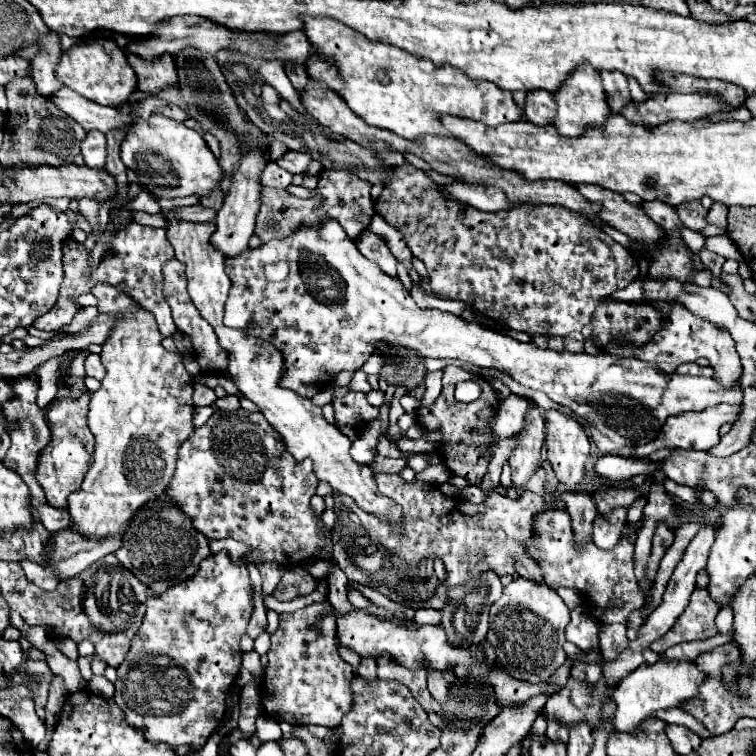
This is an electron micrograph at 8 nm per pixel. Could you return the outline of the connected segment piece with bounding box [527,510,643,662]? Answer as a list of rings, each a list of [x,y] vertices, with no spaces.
[[[545,510],[535,522],[535,530],[539,538],[533,536],[527,542],[527,556],[543,564],[543,574],[547,576],[547,584],[553,590],[559,586],[571,586],[587,596],[589,614],[597,616],[601,622],[599,640],[603,662],[617,660],[617,656],[629,646],[629,640],[625,636],[627,616],[643,606],[643,596],[639,596],[637,578],[633,574],[633,544],[623,538],[623,544],[619,544],[619,548],[613,548],[613,552],[597,550],[595,544],[585,544],[583,550],[575,550],[571,522],[565,510]]]

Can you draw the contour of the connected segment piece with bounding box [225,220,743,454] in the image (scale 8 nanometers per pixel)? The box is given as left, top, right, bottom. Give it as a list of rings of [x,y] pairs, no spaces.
[[[327,220],[323,228],[303,228],[287,240],[275,240],[275,244],[261,244],[255,250],[249,250],[247,256],[239,260],[225,260],[227,276],[231,276],[231,294],[225,312],[225,324],[237,330],[247,332],[247,336],[261,338],[271,342],[285,360],[285,378],[283,388],[289,388],[301,396],[315,396],[315,392],[329,386],[331,378],[341,370],[359,370],[367,358],[375,352],[379,342],[387,346],[405,348],[425,358],[457,358],[471,362],[475,366],[491,366],[505,370],[515,382],[531,390],[545,392],[551,400],[569,406],[575,414],[593,424],[593,440],[603,454],[617,454],[635,444],[643,444],[655,438],[655,432],[663,426],[667,416],[683,412],[701,412],[717,404],[743,404],[741,384],[723,386],[717,378],[707,376],[681,376],[659,372],[653,364],[643,360],[619,360],[607,354],[569,354],[555,350],[541,350],[535,344],[523,344],[513,340],[507,334],[489,330],[479,322],[467,322],[459,316],[441,312],[441,310],[421,310],[405,286],[381,272],[381,268],[369,262],[355,246],[355,242],[335,224]]]

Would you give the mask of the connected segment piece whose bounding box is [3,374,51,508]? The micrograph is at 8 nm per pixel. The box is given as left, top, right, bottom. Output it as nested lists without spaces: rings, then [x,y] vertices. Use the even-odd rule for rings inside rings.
[[[35,374],[19,376],[17,380],[11,380],[11,388],[13,388],[15,396],[3,404],[3,418],[7,422],[7,432],[11,436],[11,448],[9,448],[9,452],[7,452],[3,462],[7,464],[7,468],[15,468],[15,472],[19,472],[19,476],[23,476],[25,484],[31,488],[33,508],[37,508],[37,506],[47,502],[46,496],[43,496],[43,490],[35,484],[37,458],[39,452],[48,444],[51,432],[47,428],[43,410],[35,402],[37,400],[37,390],[39,390],[39,378]],[[21,467],[27,468],[21,470]]]

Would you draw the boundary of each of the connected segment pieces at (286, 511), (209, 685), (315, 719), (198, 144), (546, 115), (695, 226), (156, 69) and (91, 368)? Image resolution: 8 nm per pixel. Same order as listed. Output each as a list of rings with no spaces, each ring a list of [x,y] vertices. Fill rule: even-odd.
[[[243,408],[215,410],[207,424],[195,428],[195,432],[179,448],[177,470],[171,478],[171,484],[167,486],[167,492],[163,494],[163,500],[167,504],[181,506],[181,510],[191,518],[193,526],[209,540],[241,540],[251,548],[259,548],[263,562],[275,562],[281,568],[291,570],[311,562],[321,552],[327,556],[333,554],[331,532],[327,528],[317,528],[313,508],[309,504],[317,482],[319,480],[315,480],[315,474],[311,472],[311,460],[295,464],[295,460],[287,456],[279,436],[275,436],[267,420],[263,420],[261,412],[249,412]]]
[[[221,552],[219,556],[211,556],[211,560],[203,560],[199,572],[191,576],[191,580],[175,584],[175,588],[169,588],[161,596],[151,596],[147,600],[143,624],[131,640],[127,660],[123,660],[123,664],[117,668],[113,700],[119,704],[119,708],[123,708],[129,724],[141,728],[151,742],[167,742],[173,748],[181,744],[203,746],[211,732],[223,724],[227,692],[241,670],[243,652],[239,642],[247,632],[251,614],[253,602],[247,566],[243,562],[239,562],[239,566],[231,564],[225,552]],[[143,656],[153,656],[147,660],[145,672]]]
[[[325,601],[323,604],[311,604],[279,616],[279,628],[275,634],[271,634],[271,648],[268,652],[268,665],[264,669],[263,700],[271,700],[273,704],[279,704],[275,712],[271,712],[277,722],[289,722],[293,726],[303,724],[319,724],[325,728],[335,728],[341,724],[343,716],[353,706],[353,690],[351,690],[351,666],[345,660],[341,660],[336,646],[336,618],[331,612],[332,605]],[[320,619],[321,627],[315,628],[315,622]]]
[[[151,116],[149,120],[133,118],[135,132],[127,132],[121,144],[123,164],[139,176],[139,182],[157,198],[179,196],[207,196],[223,182],[223,168],[213,156],[203,136],[187,128],[183,122],[175,122],[165,116]]]
[[[545,90],[531,91],[526,97],[525,114],[529,122],[537,126],[549,126],[553,124],[553,118],[557,114],[557,102],[553,100],[553,95]]]
[[[687,202],[687,204],[679,204],[677,208],[687,228],[701,232],[707,226],[707,210],[701,206],[701,202]]]
[[[131,52],[127,56],[129,56],[129,64],[133,66],[133,70],[139,78],[137,88],[141,92],[157,96],[165,86],[173,86],[177,82],[175,62],[173,62],[171,54],[163,54],[153,60],[143,60]]]
[[[89,354],[85,358],[85,372],[87,372],[87,376],[93,376],[95,380],[101,380],[105,376],[105,370],[103,370],[99,354]]]

